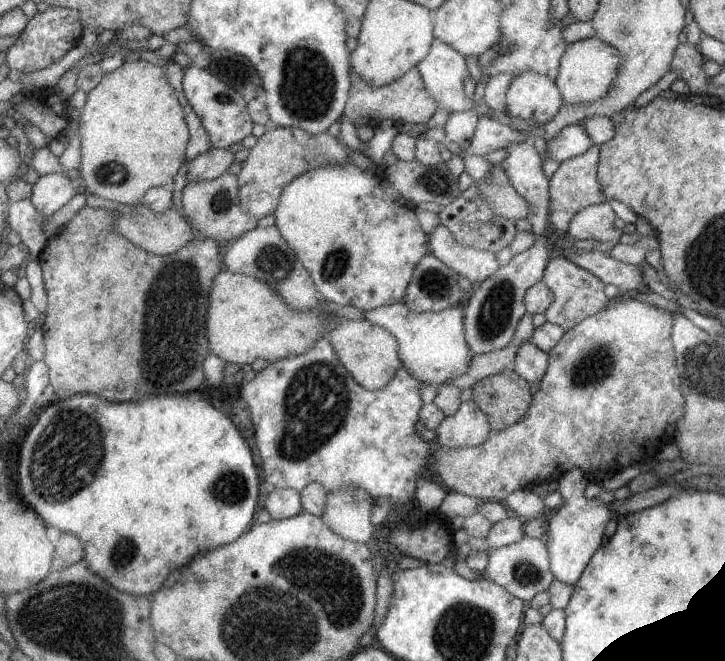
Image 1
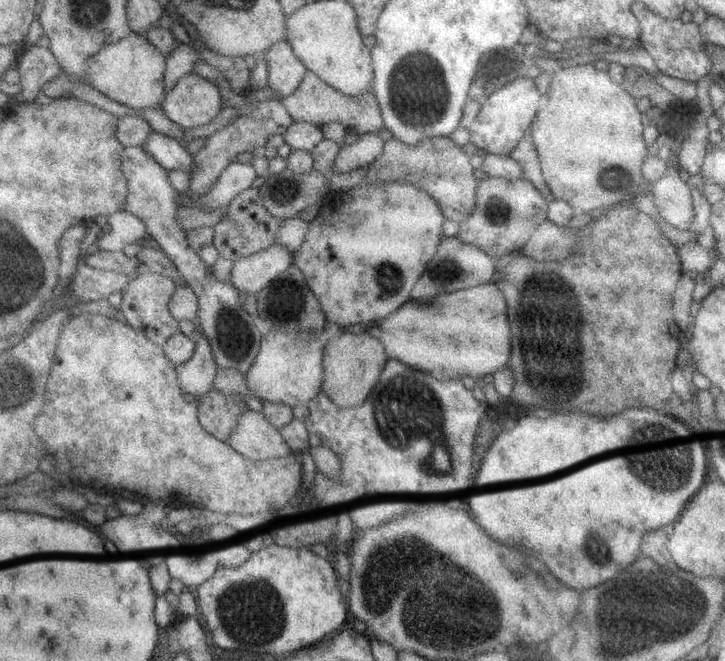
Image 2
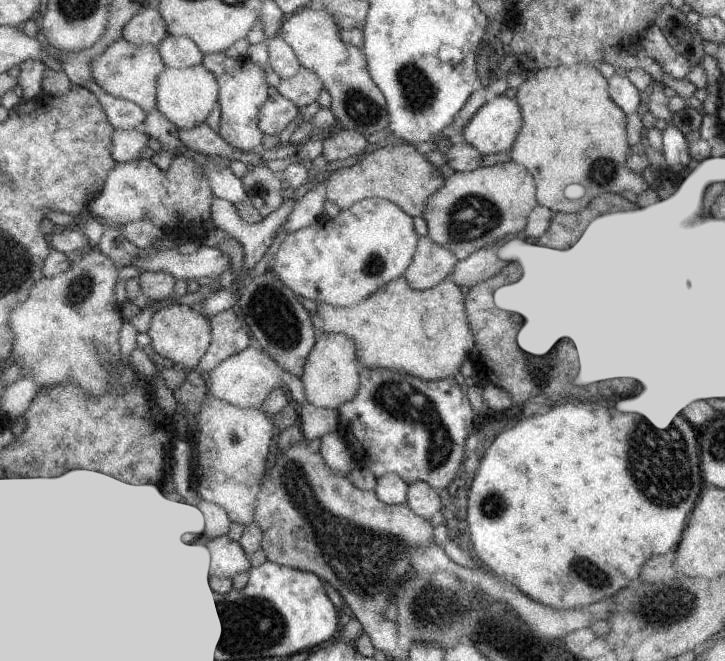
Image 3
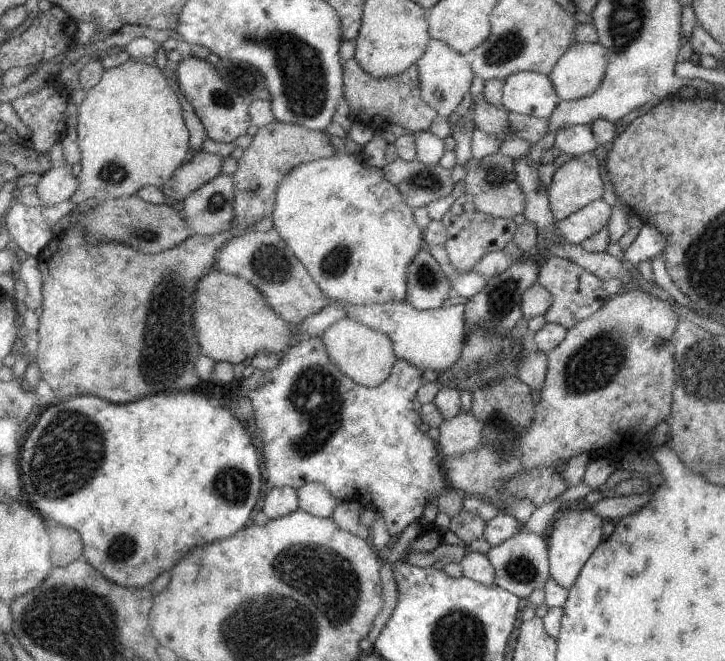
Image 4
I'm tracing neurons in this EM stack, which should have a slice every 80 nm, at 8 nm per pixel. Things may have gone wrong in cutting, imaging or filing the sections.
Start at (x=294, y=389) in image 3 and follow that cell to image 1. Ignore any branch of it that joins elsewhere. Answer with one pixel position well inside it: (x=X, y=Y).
(x=432, y=347)

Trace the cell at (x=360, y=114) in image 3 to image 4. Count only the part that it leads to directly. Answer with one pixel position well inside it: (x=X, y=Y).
(x=394, y=33)

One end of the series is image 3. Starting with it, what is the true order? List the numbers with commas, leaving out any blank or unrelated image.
3, 2, 1, 4

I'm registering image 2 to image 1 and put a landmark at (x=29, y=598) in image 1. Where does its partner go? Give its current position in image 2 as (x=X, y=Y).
(x=694, y=589)

